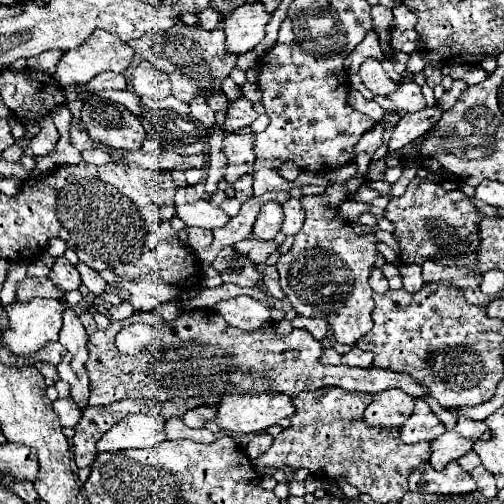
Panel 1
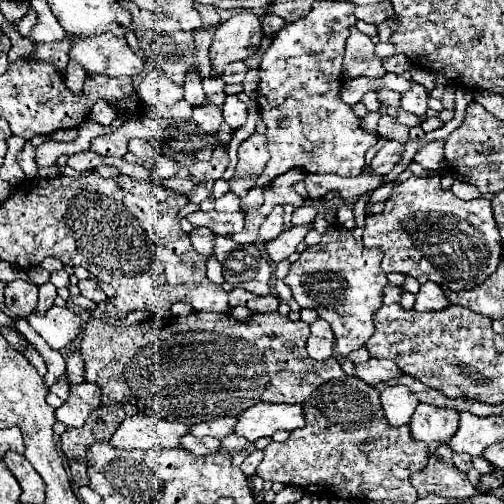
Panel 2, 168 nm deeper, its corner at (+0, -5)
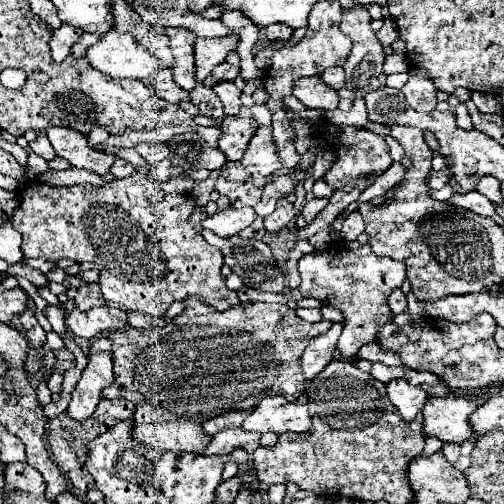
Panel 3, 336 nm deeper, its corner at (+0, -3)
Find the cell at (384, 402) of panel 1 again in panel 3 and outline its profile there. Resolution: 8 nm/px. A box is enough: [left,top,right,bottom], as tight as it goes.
[386,380,428,420]

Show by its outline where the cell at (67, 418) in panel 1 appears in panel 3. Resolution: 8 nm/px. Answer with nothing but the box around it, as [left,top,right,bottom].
[68,352,112,420]

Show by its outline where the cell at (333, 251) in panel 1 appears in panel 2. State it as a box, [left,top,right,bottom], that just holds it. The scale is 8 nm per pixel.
[284,226,388,356]

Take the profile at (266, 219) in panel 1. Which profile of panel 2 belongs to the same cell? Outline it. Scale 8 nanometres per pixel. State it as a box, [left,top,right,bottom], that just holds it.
[260,206,282,240]

